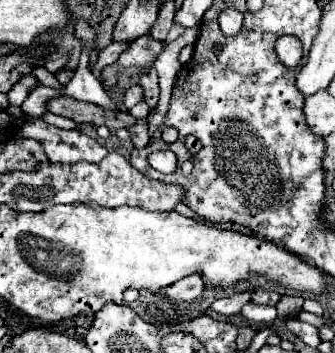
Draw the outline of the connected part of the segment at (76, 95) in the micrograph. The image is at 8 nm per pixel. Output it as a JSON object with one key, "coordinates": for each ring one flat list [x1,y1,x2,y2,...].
{"coordinates":[[80,58,80,62,78,62,74,78,64,88,60,88,60,92,62,94,58,94,58,96,70,96,74,100,92,102,102,108,112,108,112,110,116,108,114,102,110,100,110,96,104,92,102,84,90,72,90,66,88,66,88,62,84,62,84,58]]}

